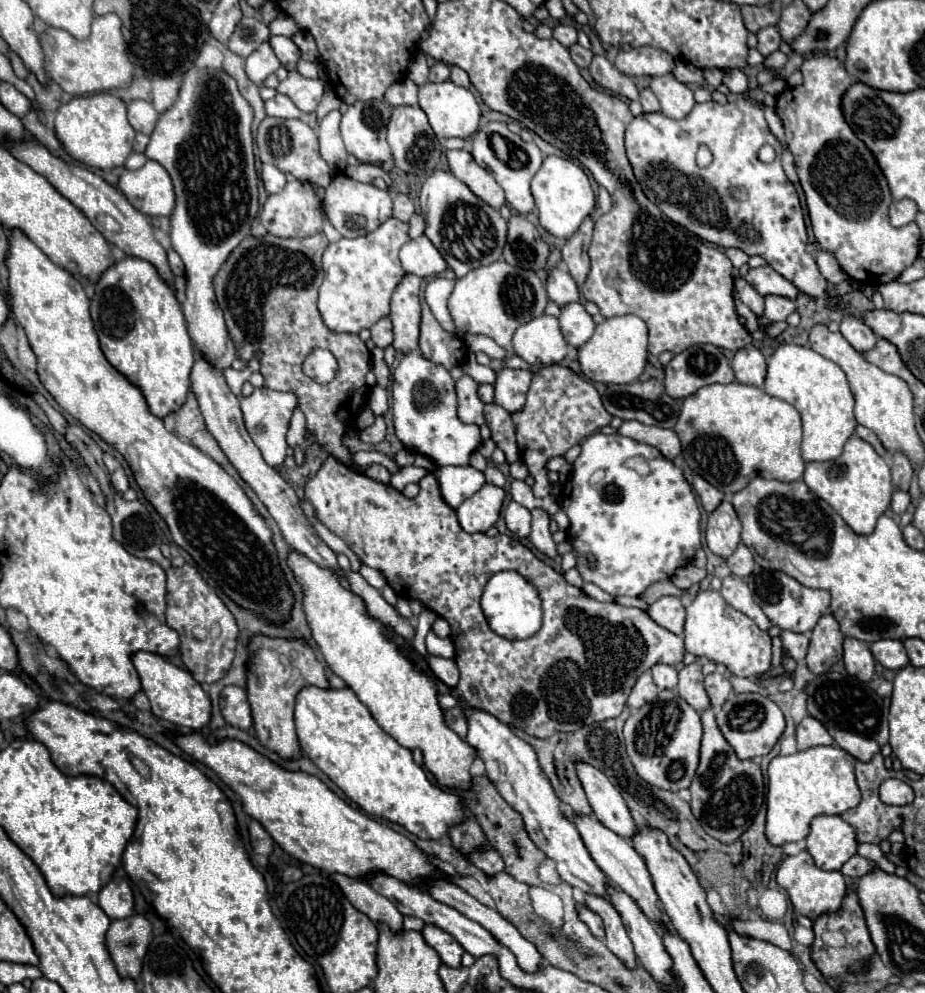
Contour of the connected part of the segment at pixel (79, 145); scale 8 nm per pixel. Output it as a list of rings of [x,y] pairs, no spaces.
[[[107,92],[79,96],[63,104],[55,116],[55,136],[69,156],[99,170],[125,166],[125,160],[131,154],[135,142],[135,130],[127,122],[127,104]]]

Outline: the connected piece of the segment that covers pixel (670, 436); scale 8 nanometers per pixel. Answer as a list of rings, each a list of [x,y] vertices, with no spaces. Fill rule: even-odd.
[[[623,422],[617,432],[637,442],[655,446],[667,460],[673,460],[675,456],[681,454],[681,442],[673,430],[659,426],[645,426],[641,422]]]

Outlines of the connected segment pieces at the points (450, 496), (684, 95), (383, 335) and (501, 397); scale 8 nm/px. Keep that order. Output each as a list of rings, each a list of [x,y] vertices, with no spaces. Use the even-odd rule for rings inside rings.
[[[441,466],[433,474],[441,486],[445,502],[451,508],[461,506],[463,500],[471,498],[485,484],[483,472],[473,466]]]
[[[671,74],[651,78],[649,88],[657,96],[657,100],[661,104],[661,112],[669,118],[683,120],[695,106],[693,90],[683,82],[677,82]]]
[[[381,318],[381,322],[377,322],[371,328],[371,340],[375,342],[377,348],[383,348],[383,350],[393,342],[393,328],[389,318]]]
[[[503,368],[497,374],[495,382],[495,404],[503,406],[507,412],[519,412],[525,406],[525,392],[531,386],[529,370],[511,370]]]

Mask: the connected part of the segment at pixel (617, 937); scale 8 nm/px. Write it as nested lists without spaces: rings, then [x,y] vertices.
[[[587,894],[585,898],[585,904],[597,912],[603,922],[605,922],[605,932],[607,932],[607,938],[605,938],[605,944],[607,948],[629,968],[629,970],[635,970],[637,968],[637,956],[633,952],[633,944],[629,940],[629,934],[621,922],[621,916],[619,912],[609,904],[605,902],[603,898],[593,898],[591,894]]]

